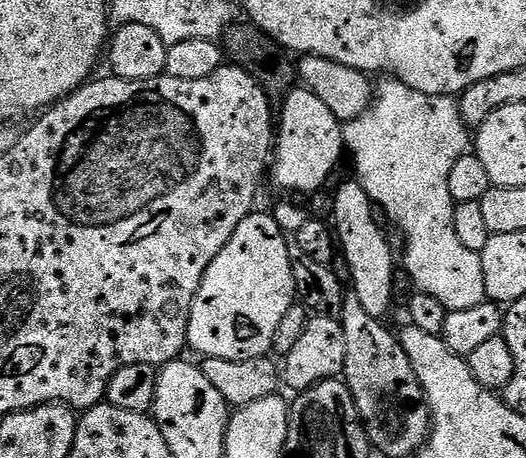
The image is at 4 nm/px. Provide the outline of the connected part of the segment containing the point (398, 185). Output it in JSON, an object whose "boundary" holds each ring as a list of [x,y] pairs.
{"boundary":[[[386,79],[382,86],[377,86],[376,96],[369,102],[366,109],[363,110],[354,120],[345,122],[342,139],[345,148],[354,156],[354,165],[358,168],[356,174],[357,180],[366,188],[366,193],[370,196],[370,200],[375,206],[386,208],[386,213],[402,228],[402,233],[406,236],[406,269],[410,272],[410,277],[414,280],[414,289],[434,297],[442,304],[447,311],[464,311],[468,307],[476,307],[487,300],[486,288],[484,287],[484,271],[482,270],[481,256],[475,250],[466,249],[460,243],[460,239],[456,235],[456,227],[454,226],[454,210],[456,203],[450,194],[450,176],[452,175],[452,167],[456,167],[456,159],[467,156],[468,149],[466,144],[471,144],[472,133],[465,122],[462,120],[462,112],[459,109],[459,102],[450,95],[431,95],[422,93],[419,89],[413,89],[411,85],[407,85],[401,79]]]}

